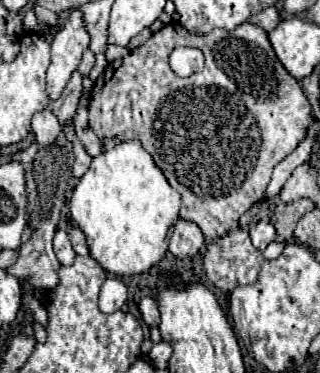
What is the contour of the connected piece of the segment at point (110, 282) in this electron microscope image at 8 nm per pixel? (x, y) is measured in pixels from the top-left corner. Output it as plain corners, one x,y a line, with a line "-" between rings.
109,276
103,282
101,292
99,292
99,308
101,308
101,312
111,314
115,310
121,310
121,306
125,304
125,300
127,300
127,288
125,288
125,284
119,278

